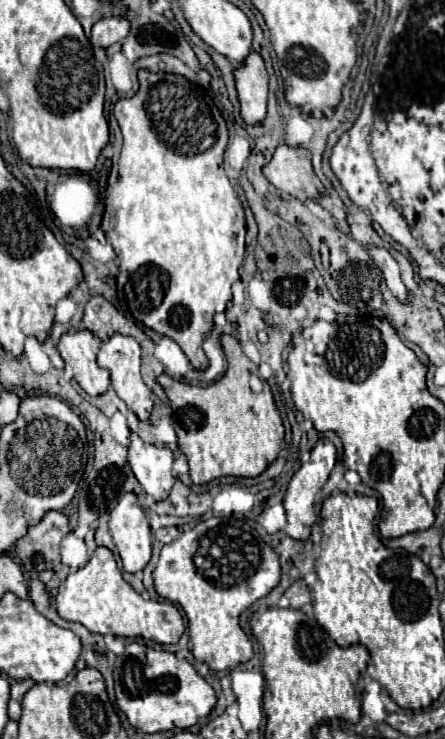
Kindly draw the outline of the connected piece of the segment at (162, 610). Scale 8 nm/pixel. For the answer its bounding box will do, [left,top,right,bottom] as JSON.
[57,546,185,644]

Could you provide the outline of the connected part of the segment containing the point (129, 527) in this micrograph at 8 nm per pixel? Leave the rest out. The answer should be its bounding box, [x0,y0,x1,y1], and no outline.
[109,494,151,572]

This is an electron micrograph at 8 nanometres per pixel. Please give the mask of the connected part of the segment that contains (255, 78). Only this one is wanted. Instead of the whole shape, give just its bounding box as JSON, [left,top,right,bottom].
[233,52,269,124]

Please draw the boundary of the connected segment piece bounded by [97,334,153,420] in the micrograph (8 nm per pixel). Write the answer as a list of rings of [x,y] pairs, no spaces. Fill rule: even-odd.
[[[121,334],[105,340],[99,350],[99,356],[97,356],[97,364],[111,372],[111,386],[117,392],[117,396],[137,414],[139,420],[149,420],[151,408],[153,408],[153,392],[141,380],[139,360],[141,360],[141,352],[139,352],[137,340],[131,336],[121,336]]]

